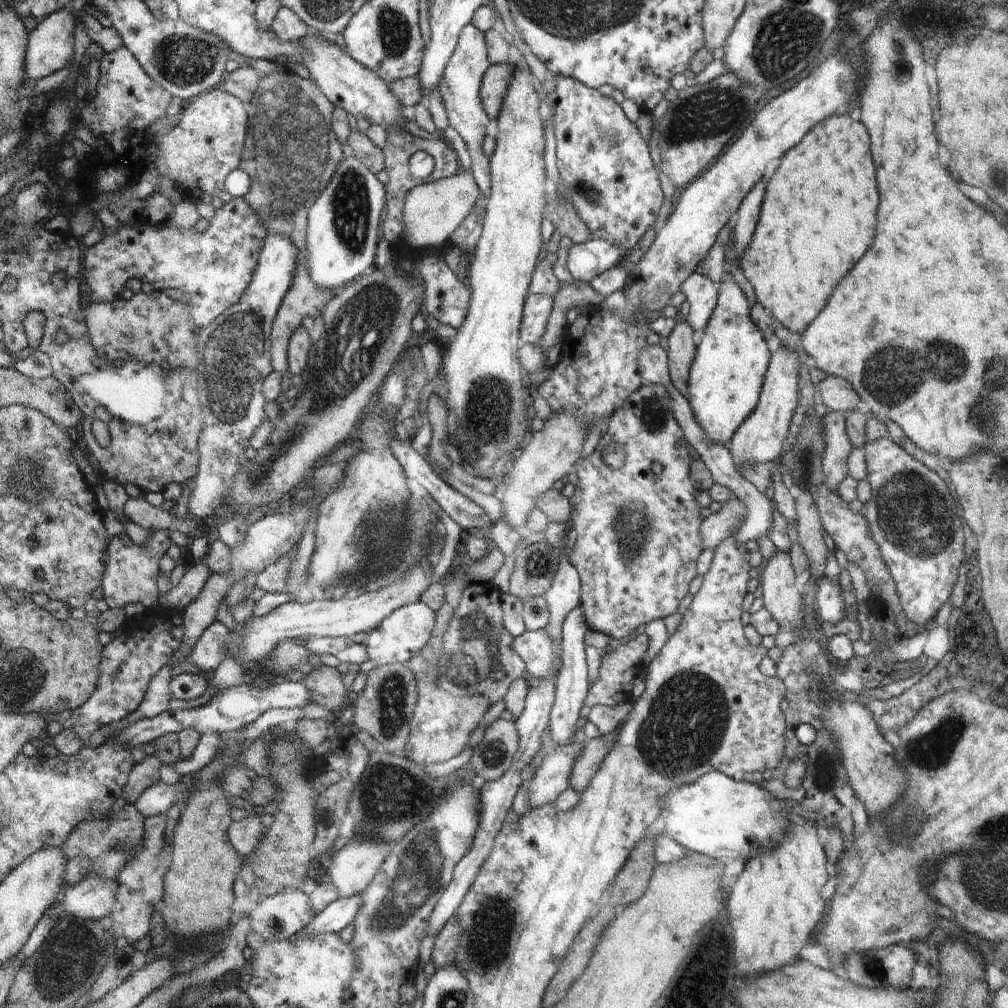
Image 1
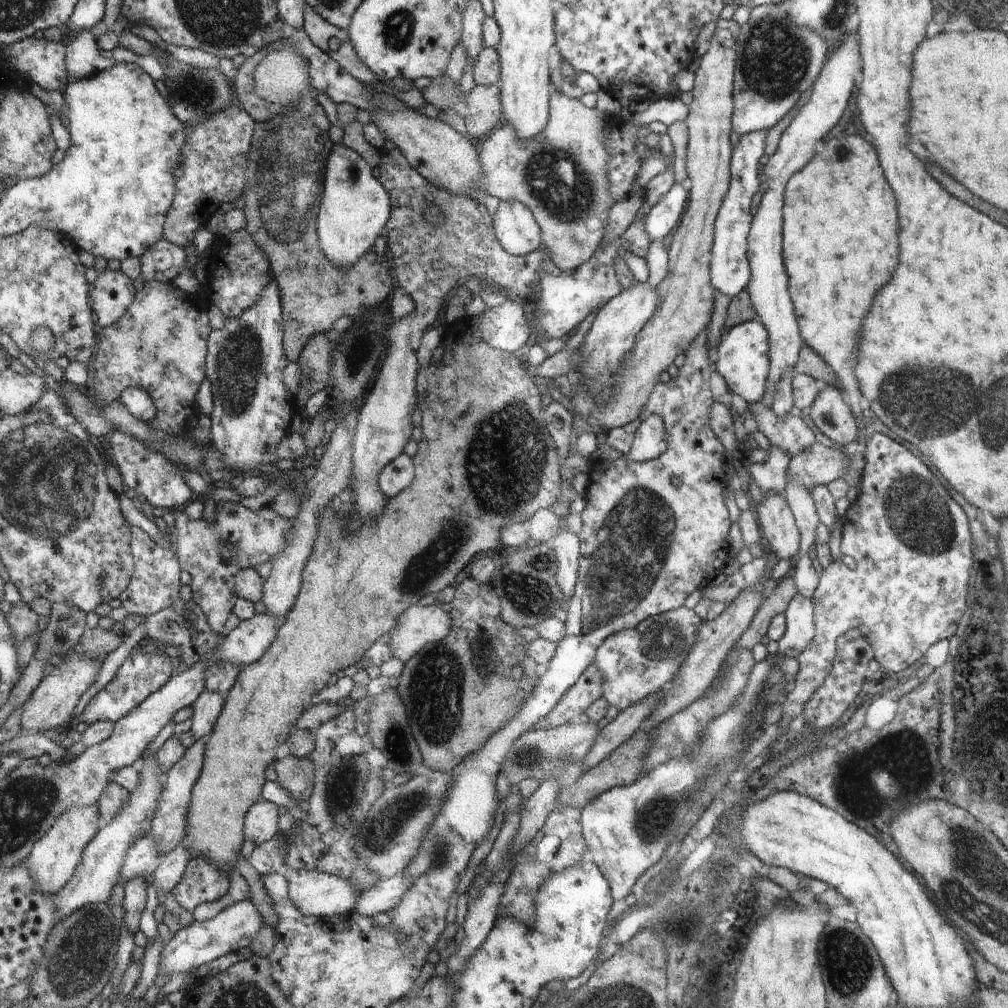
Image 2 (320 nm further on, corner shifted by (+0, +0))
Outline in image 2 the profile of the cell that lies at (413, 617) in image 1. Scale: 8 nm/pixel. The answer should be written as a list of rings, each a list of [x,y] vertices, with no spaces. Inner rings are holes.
[[[440,603],[407,607],[401,616],[400,628],[394,630],[388,644],[393,648],[394,657],[405,663],[425,644],[442,640],[452,626],[447,607]]]

